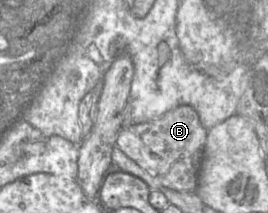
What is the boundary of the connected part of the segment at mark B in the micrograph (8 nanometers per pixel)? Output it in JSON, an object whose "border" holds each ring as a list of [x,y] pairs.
{"border":[[[181,105],[154,120],[123,127],[116,145],[163,186],[196,193],[207,133],[197,112],[191,106]]]}

